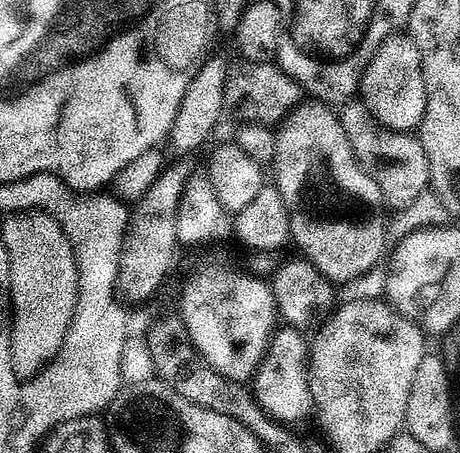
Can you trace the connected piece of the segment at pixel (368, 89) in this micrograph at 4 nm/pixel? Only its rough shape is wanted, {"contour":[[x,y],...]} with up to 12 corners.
{"contour":[[411,34],[380,46],[362,102],[391,131],[419,132],[424,62]]}

